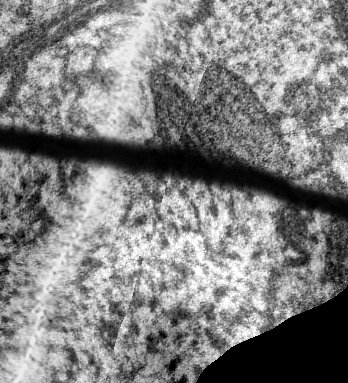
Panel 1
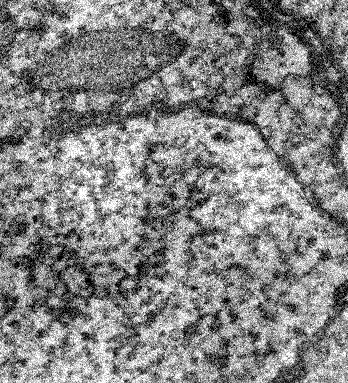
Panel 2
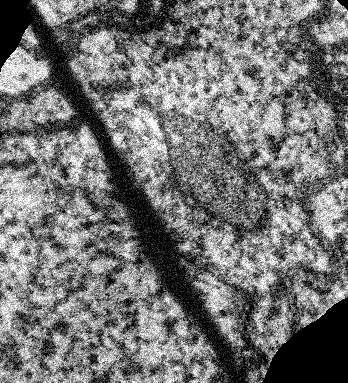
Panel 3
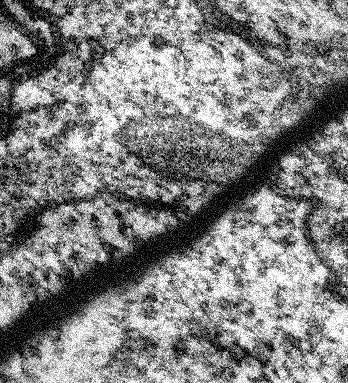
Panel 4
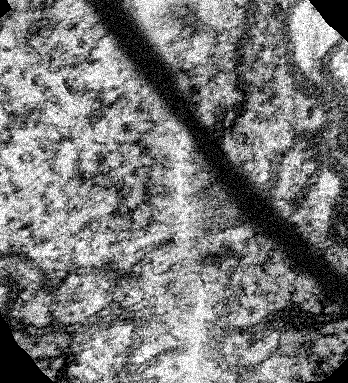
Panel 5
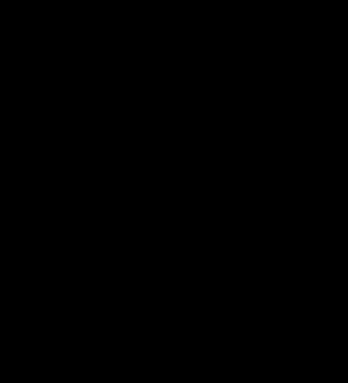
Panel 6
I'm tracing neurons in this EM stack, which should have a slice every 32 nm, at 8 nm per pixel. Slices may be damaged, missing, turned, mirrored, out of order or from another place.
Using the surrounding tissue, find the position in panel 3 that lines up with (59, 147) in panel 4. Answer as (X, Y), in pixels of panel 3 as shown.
(107, 99)

